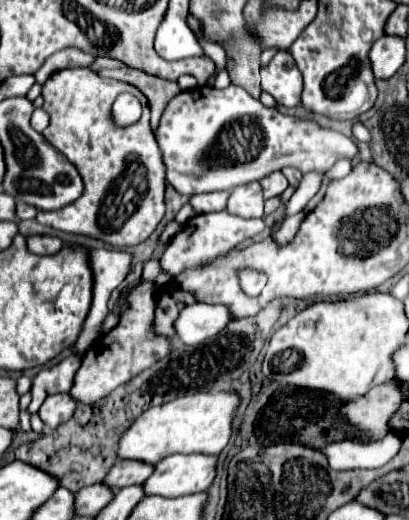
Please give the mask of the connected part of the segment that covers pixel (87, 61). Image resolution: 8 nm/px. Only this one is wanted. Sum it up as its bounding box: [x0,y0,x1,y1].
[34,48,94,85]

